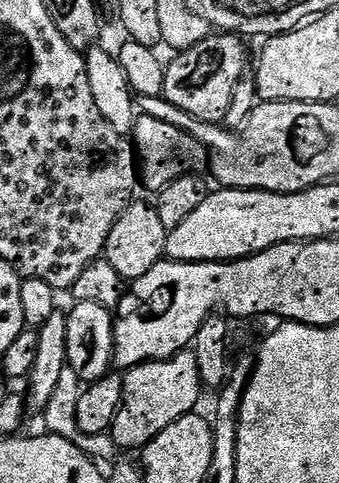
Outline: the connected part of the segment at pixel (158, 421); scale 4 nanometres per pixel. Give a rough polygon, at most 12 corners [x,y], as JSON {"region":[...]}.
{"region":[[175,353],[127,370],[110,430],[143,450],[193,412],[198,359]]}

